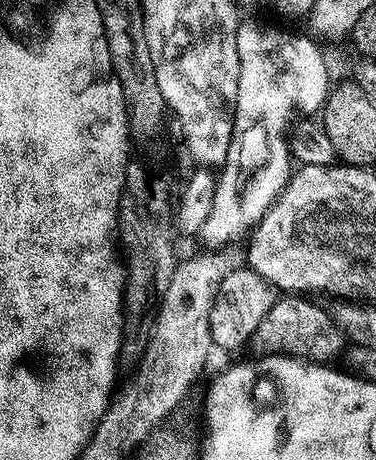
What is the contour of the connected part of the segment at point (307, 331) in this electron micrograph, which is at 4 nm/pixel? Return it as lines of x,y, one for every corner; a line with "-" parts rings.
282,295
277,298
272,307
272,311
268,311
268,315
264,315
264,319
260,323
260,327
256,327
256,331
252,335
248,349
254,352
254,355
264,357
297,357
300,361
308,361
311,363
329,362
329,357
334,357
342,350
345,350
348,344
348,338
342,329
328,316
325,308
321,304
313,305
310,301
305,301
302,295

